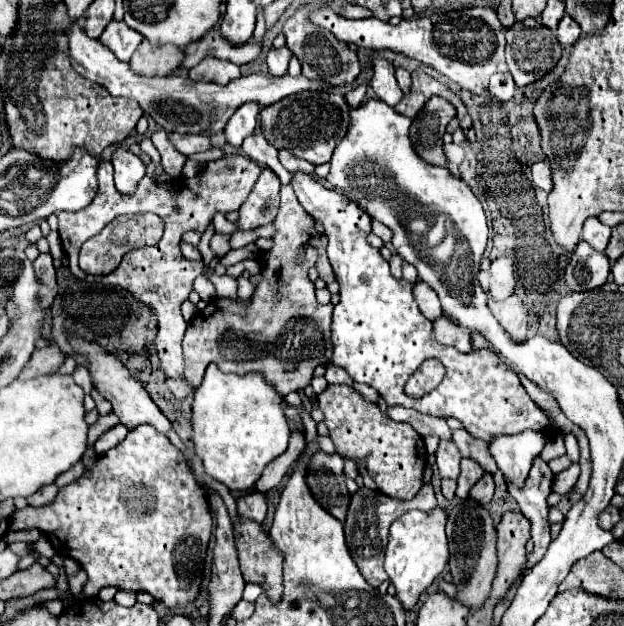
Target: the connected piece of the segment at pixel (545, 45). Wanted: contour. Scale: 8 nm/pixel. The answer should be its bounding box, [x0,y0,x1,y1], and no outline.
[506,18,562,86]

